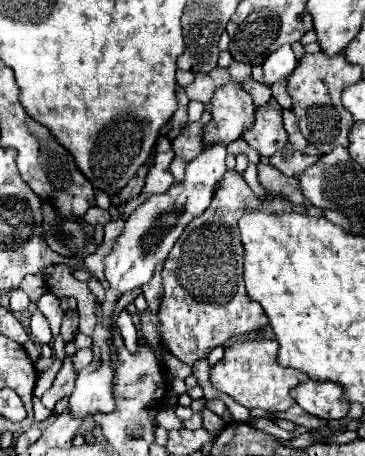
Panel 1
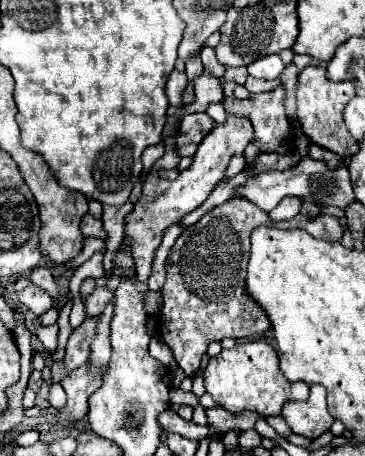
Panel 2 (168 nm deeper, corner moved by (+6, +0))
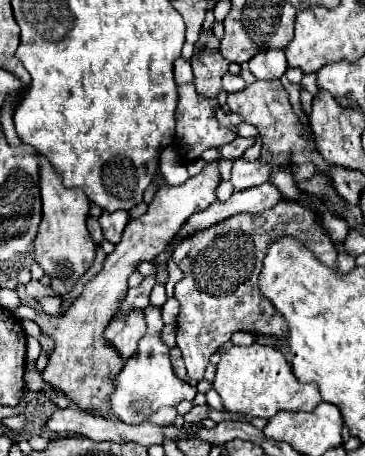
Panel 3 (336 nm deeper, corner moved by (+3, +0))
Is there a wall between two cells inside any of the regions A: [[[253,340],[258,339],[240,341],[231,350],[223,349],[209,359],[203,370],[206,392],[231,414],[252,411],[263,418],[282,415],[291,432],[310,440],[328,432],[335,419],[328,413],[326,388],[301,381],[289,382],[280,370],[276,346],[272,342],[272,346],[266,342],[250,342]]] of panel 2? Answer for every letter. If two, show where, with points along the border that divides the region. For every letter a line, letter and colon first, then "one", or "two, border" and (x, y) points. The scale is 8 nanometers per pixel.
A: two, border (310, 385), (308, 397), (305, 400), (286, 401), (281, 407), (281, 414)

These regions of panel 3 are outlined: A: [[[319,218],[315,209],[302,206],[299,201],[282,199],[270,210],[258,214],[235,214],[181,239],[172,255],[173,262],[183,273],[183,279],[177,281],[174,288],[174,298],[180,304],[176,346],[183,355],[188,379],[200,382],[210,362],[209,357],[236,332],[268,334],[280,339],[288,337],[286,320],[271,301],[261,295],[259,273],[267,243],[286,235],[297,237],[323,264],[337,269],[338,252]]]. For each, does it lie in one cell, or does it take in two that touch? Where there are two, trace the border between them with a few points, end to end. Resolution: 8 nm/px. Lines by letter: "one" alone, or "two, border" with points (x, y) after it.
A: one

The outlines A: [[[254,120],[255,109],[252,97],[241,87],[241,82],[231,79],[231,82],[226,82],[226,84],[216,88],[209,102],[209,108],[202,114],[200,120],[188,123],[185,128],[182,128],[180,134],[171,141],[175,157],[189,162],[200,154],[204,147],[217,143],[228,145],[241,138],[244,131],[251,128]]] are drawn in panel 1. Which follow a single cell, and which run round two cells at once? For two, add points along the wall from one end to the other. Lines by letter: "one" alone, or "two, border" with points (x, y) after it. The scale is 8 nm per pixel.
A: two, border (209, 108), (208, 111), (211, 118), (203, 128), (203, 143), (205, 146)

